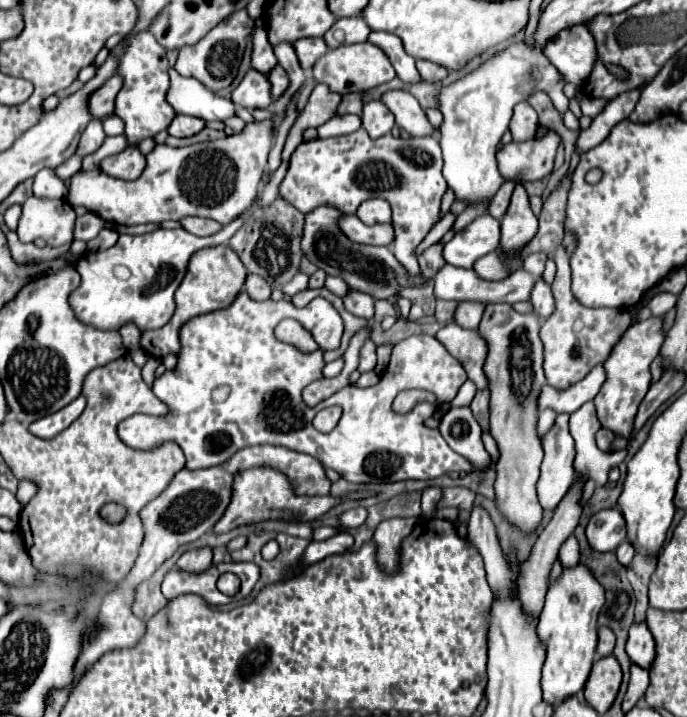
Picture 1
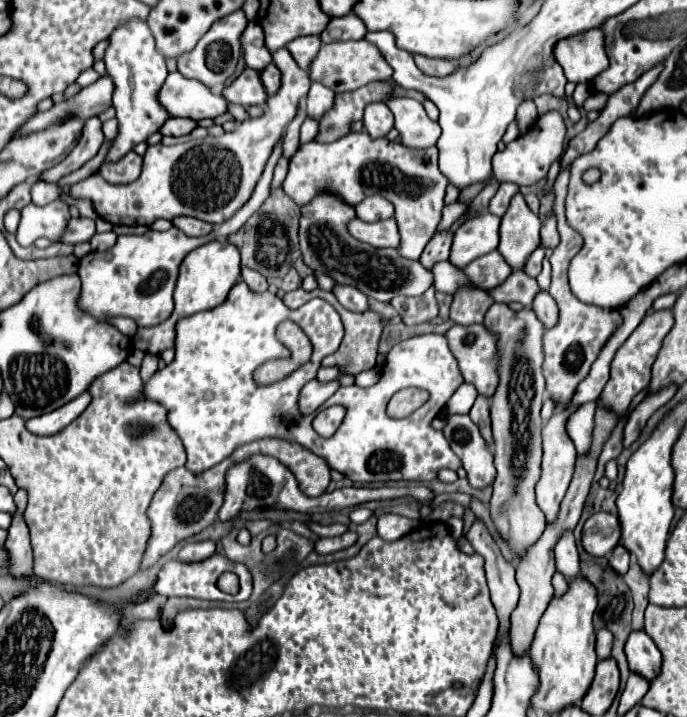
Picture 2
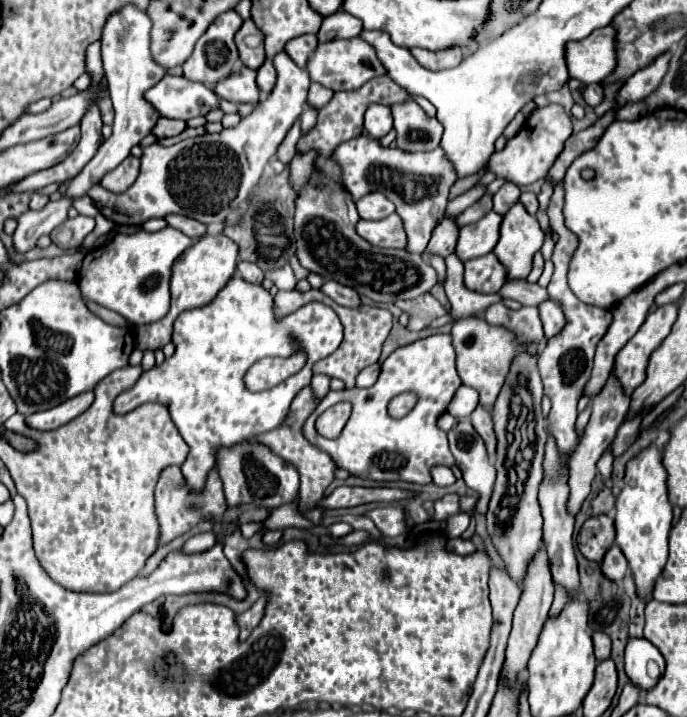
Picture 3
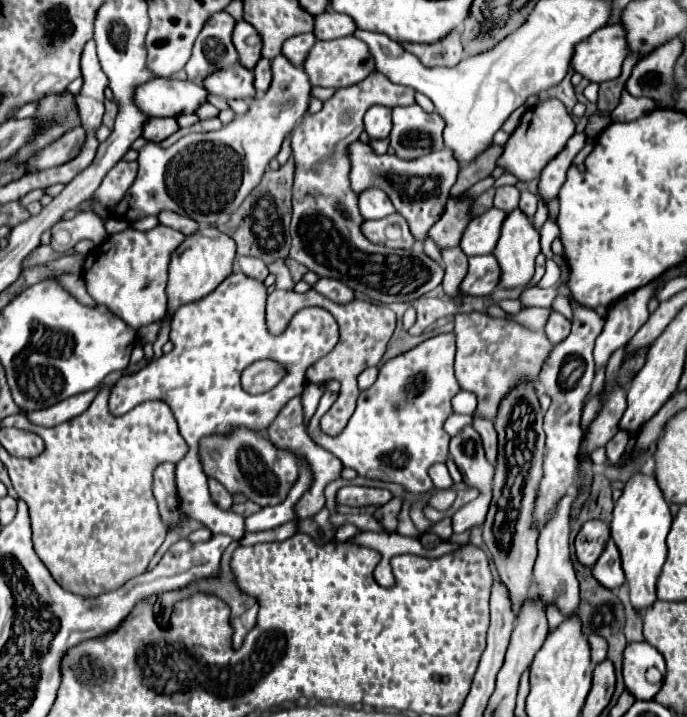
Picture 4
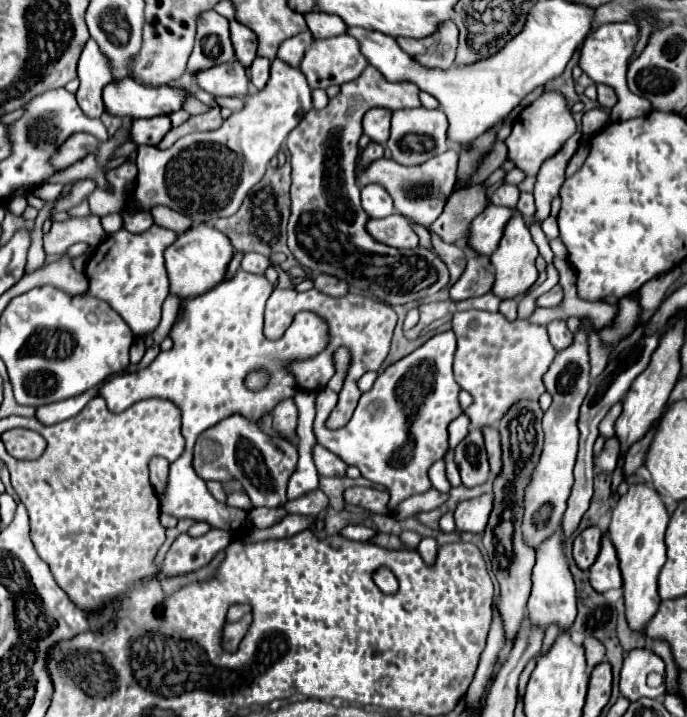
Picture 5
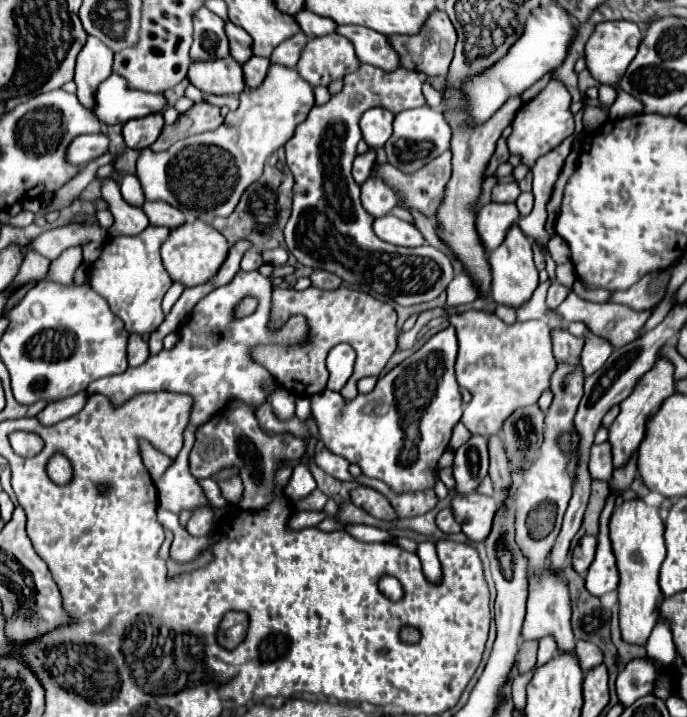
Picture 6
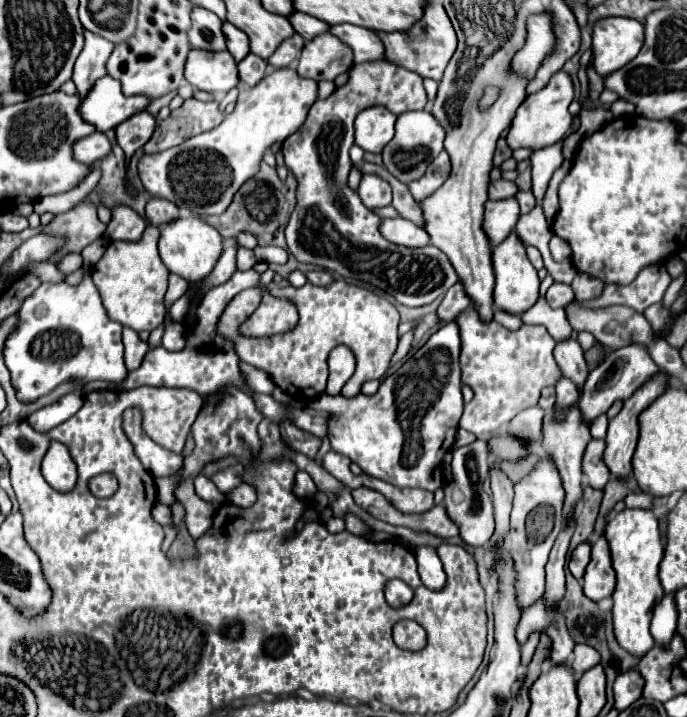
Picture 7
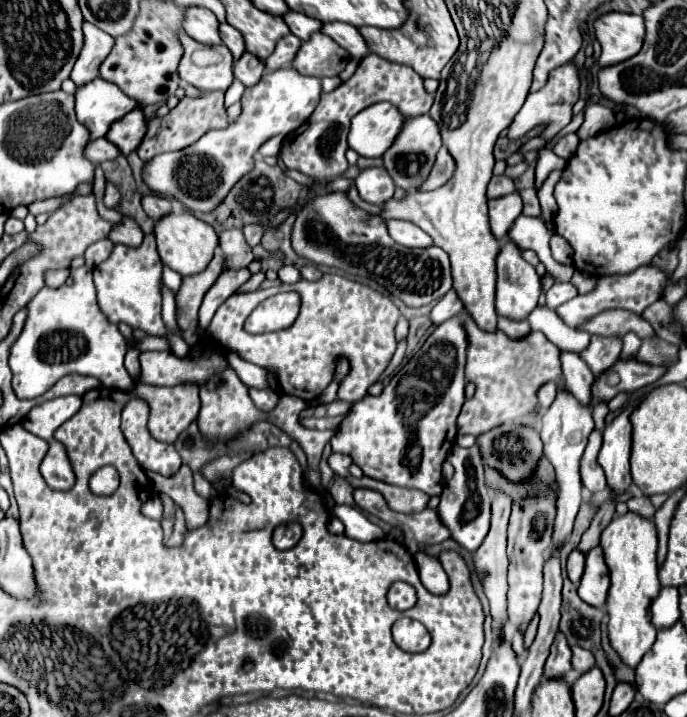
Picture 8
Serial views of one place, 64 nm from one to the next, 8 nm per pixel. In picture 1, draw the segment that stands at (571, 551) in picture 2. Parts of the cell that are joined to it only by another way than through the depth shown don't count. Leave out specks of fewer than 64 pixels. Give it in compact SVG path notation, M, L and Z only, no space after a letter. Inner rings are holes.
M569 537L560 546L560 564L562 568L572 568L578 564L578 540L575 537Z

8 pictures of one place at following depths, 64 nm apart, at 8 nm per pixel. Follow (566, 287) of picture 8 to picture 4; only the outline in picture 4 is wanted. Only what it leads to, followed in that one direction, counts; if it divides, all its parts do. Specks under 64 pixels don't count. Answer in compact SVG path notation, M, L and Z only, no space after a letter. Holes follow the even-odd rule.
M538 286L534 288L528 288L524 294L522 294L522 304L524 306L552 306L554 298L556 298L556 288L546 288L546 290L540 290Z

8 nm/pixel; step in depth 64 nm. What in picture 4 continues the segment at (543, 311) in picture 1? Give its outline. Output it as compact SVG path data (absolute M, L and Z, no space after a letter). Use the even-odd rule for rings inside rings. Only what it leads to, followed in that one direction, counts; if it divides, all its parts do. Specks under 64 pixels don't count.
M558 312L550 314L544 332L546 332L546 336L548 336L548 340L550 340L552 344L562 342L562 340L568 336L568 330L570 330L570 322L568 322L562 314L558 314Z

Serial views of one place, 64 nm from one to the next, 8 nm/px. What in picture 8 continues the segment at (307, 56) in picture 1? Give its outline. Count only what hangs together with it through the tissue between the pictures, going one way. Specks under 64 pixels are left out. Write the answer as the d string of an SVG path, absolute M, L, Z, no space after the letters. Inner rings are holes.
M294 34L280 38L280 42L276 44L276 50L264 60L264 66L268 66L268 70L278 70L278 68L290 66L290 62L294 60L300 44L302 44L300 38L296 38Z

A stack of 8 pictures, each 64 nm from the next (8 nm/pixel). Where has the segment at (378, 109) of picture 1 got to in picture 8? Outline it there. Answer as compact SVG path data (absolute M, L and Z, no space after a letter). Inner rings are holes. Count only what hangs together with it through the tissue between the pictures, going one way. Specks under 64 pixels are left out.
M378 102L370 108L364 108L352 118L350 134L348 134L348 146L358 152L358 156L364 158L382 158L384 152L392 146L396 140L396 134L400 134L400 126L404 126L404 114L396 110L396 106L390 106L390 102Z

